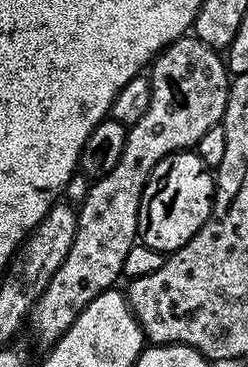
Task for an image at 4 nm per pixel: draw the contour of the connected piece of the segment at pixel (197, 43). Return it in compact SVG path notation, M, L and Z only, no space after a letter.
M184 36L164 48L153 59L148 76L151 81L149 108L139 121L129 128L126 146L119 158L118 165L106 177L95 180L84 201L79 204L80 230L76 233L76 240L70 249L68 259L62 261L58 273L54 273L54 277L50 277L50 285L42 293L42 297L38 297L31 313L28 314L27 322L30 327L32 323L32 331L36 334L35 342L37 344L39 344L38 342L45 343L45 345L57 343L66 333L66 329L70 329L70 325L74 325L78 313L82 313L82 309L86 309L86 305L90 305L90 301L94 301L94 297L109 290L115 284L112 282L116 278L118 280L121 278L126 253L138 239L136 218L141 205L144 185L149 179L154 165L162 157L168 156L172 152L193 148L207 129L217 126L224 118L226 101L229 99L231 87L227 64L215 48L206 45L196 36Z

